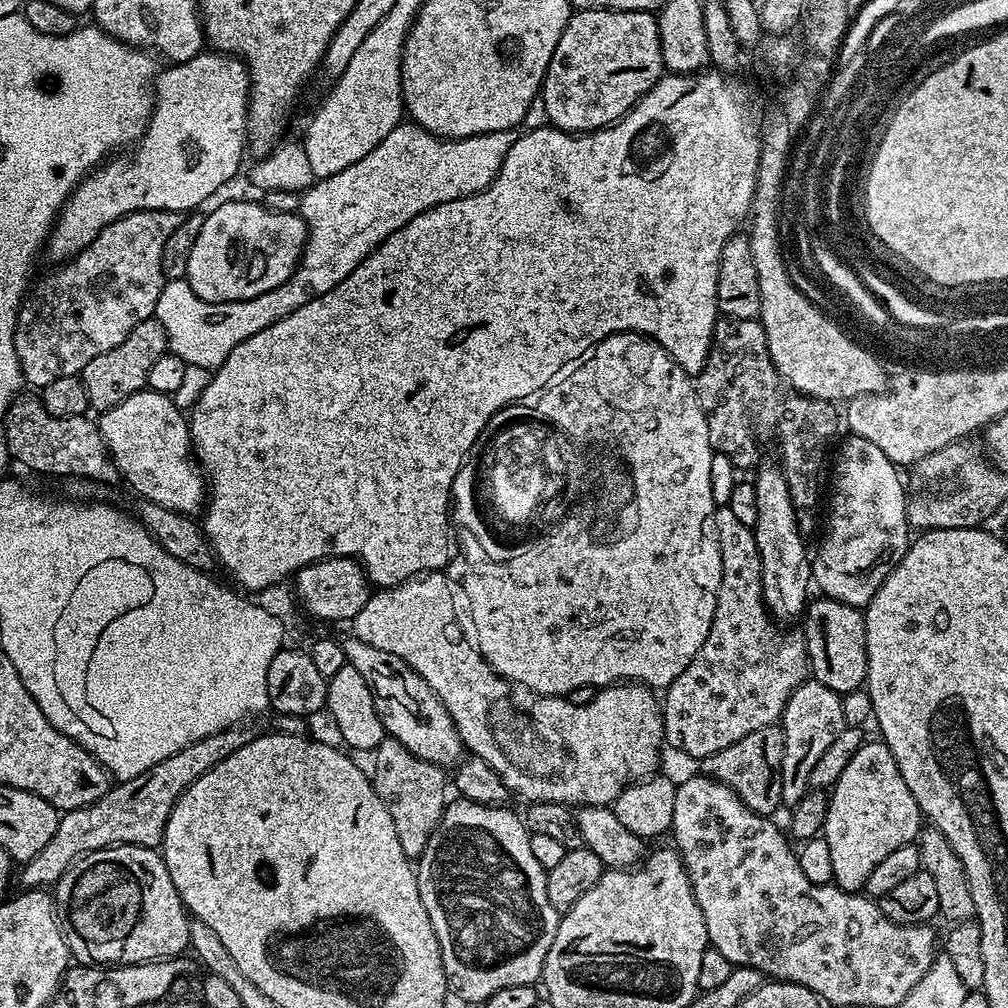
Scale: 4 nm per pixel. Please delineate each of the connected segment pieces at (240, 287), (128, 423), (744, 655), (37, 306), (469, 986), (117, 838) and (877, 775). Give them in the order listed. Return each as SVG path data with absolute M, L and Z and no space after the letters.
M228 200L204 216L202 230L198 230L198 238L194 241L194 250L190 250L186 279L194 294L211 304L258 298L258 294L266 294L266 290L274 290L295 276L296 266L304 255L307 241L308 226L299 214L278 214L265 208L263 203L256 201L255 204L252 200Z
M141 390L109 412L99 413L98 427L108 455L120 471L121 481L127 484L128 480L140 498L166 510L196 514L206 504L206 480L194 459L188 420L176 402L161 392Z
M720 506L714 513L714 535L722 554L722 582L718 590L714 622L710 626L710 634L706 634L706 642L702 642L698 654L690 658L690 666L686 666L686 670L674 678L662 696L665 741L695 758L718 754L718 750L734 746L734 742L746 738L746 734L754 734L754 730L762 730L762 726L777 723L784 715L790 694L794 694L796 687L810 676L808 647L803 631L779 632L764 605L760 555L752 529L742 526L734 510Z
M142 210L131 212L106 226L77 256L61 263L57 272L35 281L34 287L25 295L18 314L14 330L14 350L18 354L20 369L24 375L24 384L33 384L36 390L45 388L57 378L80 376L86 362L114 350L118 342L125 340L138 326L156 315L156 303L165 285L158 278L158 261L166 238L178 230L181 213L166 210Z
M463 798L453 799L445 807L442 818L438 822L426 850L418 857L415 869L418 894L422 898L422 906L426 906L426 914L430 914L430 926L434 926L434 934L438 938L448 991L453 997L457 996L458 999L465 1000L468 1004L480 1006L490 998L490 994L495 994L498 990L505 989L506 986L536 984L541 979L546 954L550 950L550 942L554 942L554 934L560 925L561 913L557 912L554 906L550 906L550 898L546 898L546 878L548 873L538 862L538 858L534 858L534 854L530 851L528 826L519 815L515 816L508 809L508 806L479 804Z
M237 726L210 734L210 738L202 738L178 750L178 754L170 754L170 758L158 762L158 766L150 766L150 770L109 787L108 793L98 798L98 802L63 813L58 830L54 830L54 838L50 838L46 847L38 850L38 854L23 865L21 882L24 886L54 886L62 874L66 874L68 867L84 853L113 848L115 844L137 844L143 848L159 849L164 842L166 822L180 795L198 778L202 778L206 770L218 766L222 758L230 758L234 750L242 750L242 746L255 740L257 729L248 727L252 726Z
M883 742L864 743L858 754L850 758L846 770L842 770L838 782L830 789L828 813L822 829L826 846L830 846L830 863L834 866L832 879L836 887L844 892L859 893L870 874L874 874L874 866L878 866L878 862L883 862L889 854L894 854L894 850L898 850L903 844L913 843L919 837L921 827L920 807L918 802L914 802L914 794L910 794L906 781L902 779L894 754Z

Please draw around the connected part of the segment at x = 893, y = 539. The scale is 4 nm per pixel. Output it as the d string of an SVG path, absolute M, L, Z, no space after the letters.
M845 435L845 440L839 441L838 447L834 452L834 463L830 468L830 476L832 472L832 501L828 504L828 525L824 528L824 537L820 540L820 549L815 549L814 555L811 557L812 579L815 587L821 588L823 595L829 600L837 600L843 604L849 604L858 609L865 609L868 603L874 598L874 594L878 594L878 590L882 586L882 582L886 582L886 578L894 570L894 566L898 566L898 562L902 562L902 558L906 554L910 543L910 529L908 526L908 515L906 514L906 506L908 505L908 496L904 492L904 484L900 481L901 469L890 458L886 458L886 454L882 454L882 450L878 450L878 446L874 446L874 442L866 442L866 438L861 436Z

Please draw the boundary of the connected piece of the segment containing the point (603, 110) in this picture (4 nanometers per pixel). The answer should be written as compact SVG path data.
M609 8L573 11L544 75L542 99L548 124L573 134L607 128L621 120L665 72L653 13Z

